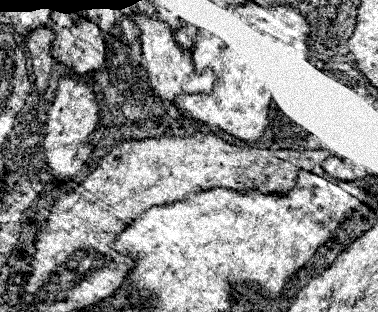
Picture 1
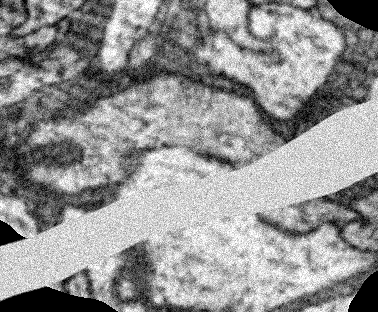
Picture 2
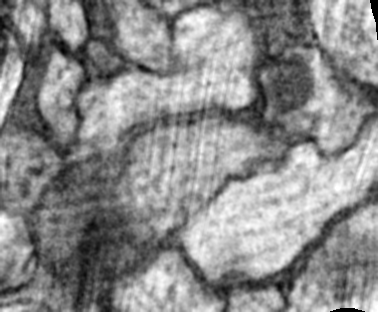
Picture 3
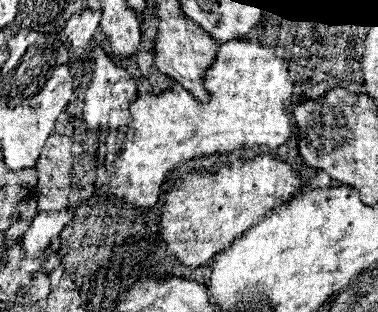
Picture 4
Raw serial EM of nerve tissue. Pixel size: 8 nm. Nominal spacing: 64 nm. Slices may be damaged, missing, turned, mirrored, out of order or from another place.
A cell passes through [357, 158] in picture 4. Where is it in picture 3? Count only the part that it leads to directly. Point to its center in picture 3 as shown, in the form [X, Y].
[302, 91]

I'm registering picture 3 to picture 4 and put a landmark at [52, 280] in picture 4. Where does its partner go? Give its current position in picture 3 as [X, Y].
[30, 266]

